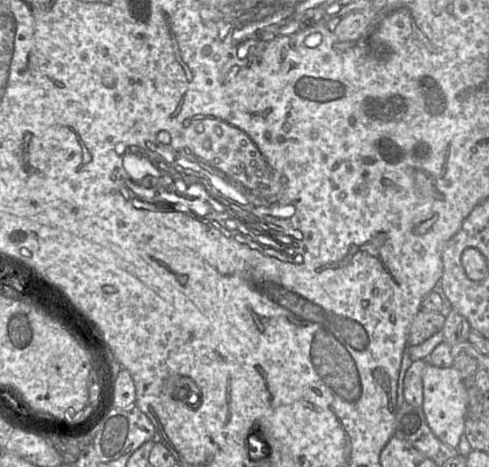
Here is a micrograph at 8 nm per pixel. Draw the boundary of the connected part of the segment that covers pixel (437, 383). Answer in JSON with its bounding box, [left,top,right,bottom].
[421,364,468,448]

